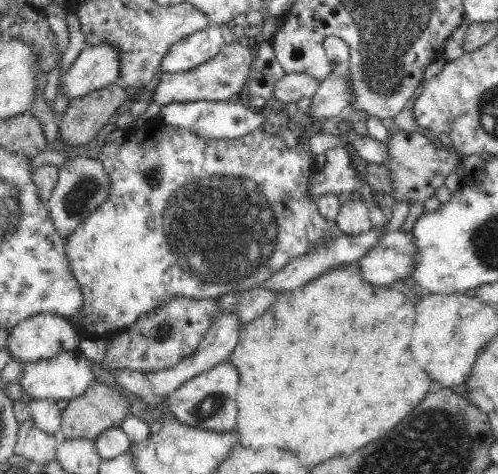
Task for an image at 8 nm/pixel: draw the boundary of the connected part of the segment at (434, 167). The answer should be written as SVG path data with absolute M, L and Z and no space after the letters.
M397 129L390 135L388 142L390 158L385 162L390 169L392 181L392 197L394 201L415 201L423 203L429 197L435 196L435 191L445 183L447 175L461 163L463 157L459 153L450 153L444 149L438 149L431 139L420 132L408 133Z

